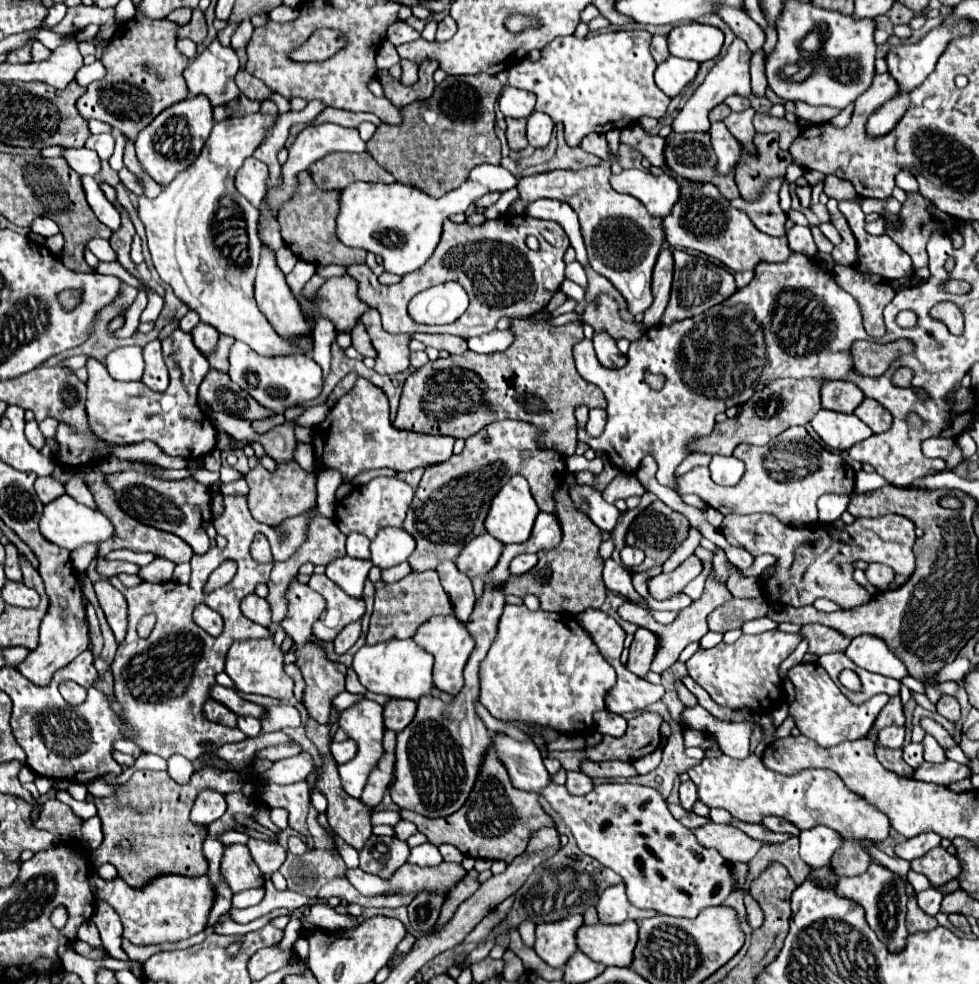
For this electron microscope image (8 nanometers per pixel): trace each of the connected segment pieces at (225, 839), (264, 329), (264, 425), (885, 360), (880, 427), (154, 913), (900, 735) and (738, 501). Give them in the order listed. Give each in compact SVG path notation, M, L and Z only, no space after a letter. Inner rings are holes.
M234 830L228 831L219 837L219 840L225 845L234 843L246 844L249 839L250 837L247 834Z
M250 114L242 118L228 118L214 124L214 130L204 144L198 160L188 170L180 172L162 192L158 198L148 200L140 196L138 216L146 228L148 250L152 254L156 272L160 278L172 286L174 294L200 316L200 322L216 328L220 334L232 336L252 350L264 356L286 356L286 354L308 354L308 350L298 348L298 344L284 342L274 328L266 320L266 316L258 310L254 300L254 278L260 260L260 238L258 238L258 208L250 206L242 194L234 188L234 174L244 164L246 158L254 154L254 150L266 138L266 132L276 124L278 114Z
M274 416L274 418L266 418L266 420L260 420L260 422L254 422L254 424L252 424L252 428L254 428L258 434L264 434L264 432L272 430L274 426L284 424L284 422L286 422L286 418L284 418L284 416Z
M858 340L850 346L850 350L852 350L854 370L858 370L858 374L880 376L882 372L886 372L890 362L898 358L900 342L892 342L886 346L886 344Z
M866 398L866 400L854 410L854 414L856 414L864 424L868 424L874 434L886 432L886 430L892 426L892 416L890 416L890 412L888 412L882 404L878 404L876 400L870 400L870 398Z
M96 874L90 876L90 886L96 898L106 900L122 918L124 938L134 944L150 942L180 942L206 928L208 912L214 902L212 884L206 878L184 880L176 876L160 876L142 890L130 888L122 878L106 882Z
M890 726L886 730L880 730L880 746L884 748L902 748L906 736L904 726Z
M794 426L784 430L774 442L766 446L740 444L734 450L734 458L742 460L746 470L736 486L718 486L712 482L706 468L698 466L678 476L678 494L696 494L708 506L728 514L754 514L768 512L788 526L814 526L816 524L816 502L824 494L852 494L854 470L846 466L838 452L830 452L810 438L806 428Z

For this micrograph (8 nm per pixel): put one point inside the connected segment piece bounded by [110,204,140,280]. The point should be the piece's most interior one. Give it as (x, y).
(120, 241)

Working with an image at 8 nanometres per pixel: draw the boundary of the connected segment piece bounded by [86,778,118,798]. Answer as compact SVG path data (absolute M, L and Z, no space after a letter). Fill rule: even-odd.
M100 778L100 782L96 782L96 784L86 784L86 788L88 788L88 792L90 792L92 796L104 798L104 796L112 796L118 786L110 786L110 784L106 784L106 782Z

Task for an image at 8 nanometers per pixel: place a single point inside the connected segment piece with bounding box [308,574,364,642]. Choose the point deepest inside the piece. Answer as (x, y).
(341, 610)

